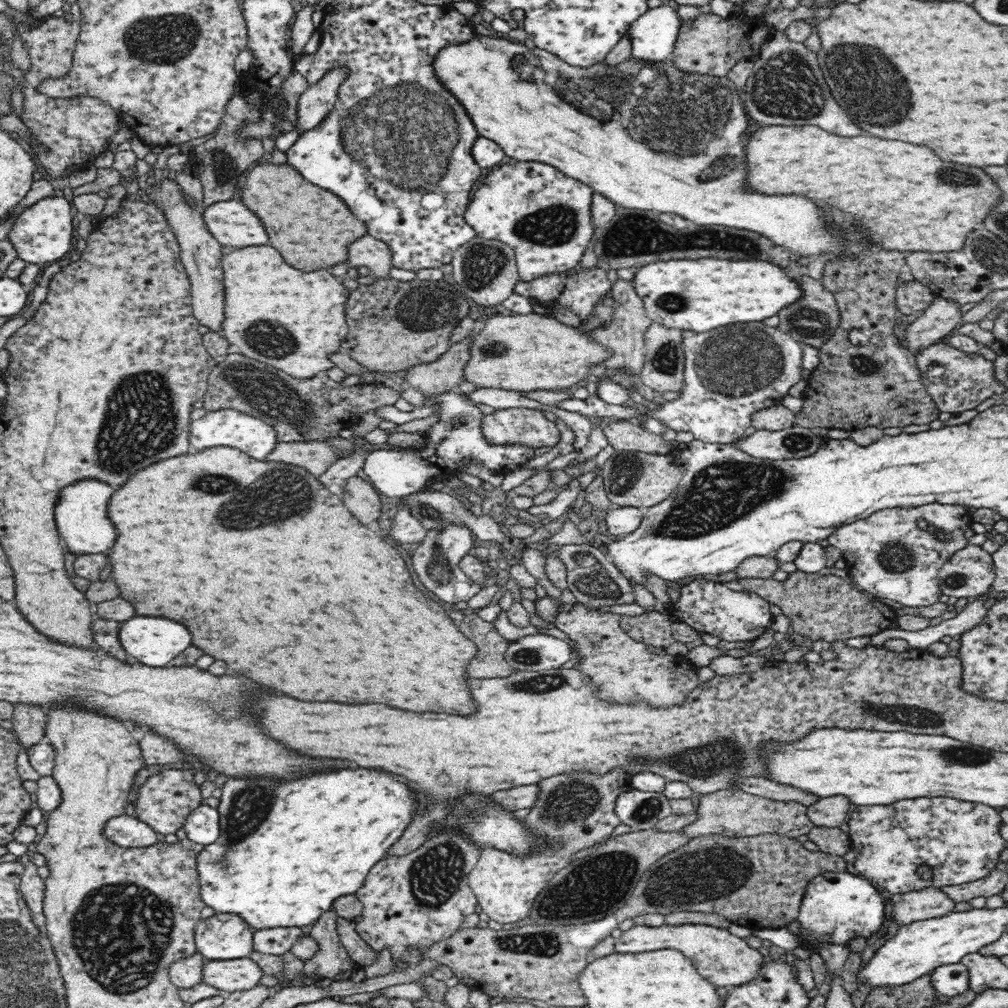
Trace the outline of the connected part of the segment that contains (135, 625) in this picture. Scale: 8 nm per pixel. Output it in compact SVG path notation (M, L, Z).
M134 615L121 622L118 638L122 648L130 656L134 656L140 664L146 664L146 666L166 666L170 660L174 660L192 644L190 632L182 624L162 620L162 618L150 618L150 616Z

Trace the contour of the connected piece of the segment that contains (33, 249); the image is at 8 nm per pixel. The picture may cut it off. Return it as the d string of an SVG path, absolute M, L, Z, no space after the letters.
M52 196L42 198L28 207L14 222L14 226L7 234L7 241L15 248L17 257L23 262L31 264L46 264L64 261L70 250L70 238L72 238L72 218L70 204L64 196Z

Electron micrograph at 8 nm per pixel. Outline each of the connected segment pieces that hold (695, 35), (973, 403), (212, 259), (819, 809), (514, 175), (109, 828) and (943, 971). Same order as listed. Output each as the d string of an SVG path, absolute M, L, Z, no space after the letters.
M712 12L699 13L696 18L690 19L679 16L679 21L670 58L672 65L686 74L706 74L718 78L725 76L741 60L755 59L774 31L762 18L748 15L723 18Z
M935 343L915 353L921 381L940 413L957 415L973 410L982 401L1003 391L1002 385L992 377L993 362L977 354L964 354L948 344Z
M166 181L157 190L161 208L172 231L179 242L181 262L191 283L191 305L193 315L200 326L209 331L222 334L225 312L225 289L223 286L223 268L221 256L224 254L222 246L206 230L200 210L192 210L184 201L181 187L175 181Z
M842 796L816 799L816 802L806 806L806 817L814 827L824 828L839 827L848 819L848 810L852 807Z
M507 160L482 179L482 184L474 190L472 200L466 205L462 218L475 232L475 236L498 240L509 246L514 251L521 279L532 280L544 274L566 272L580 267L580 258L594 231L590 220L593 194L593 190L583 182L570 178L543 162Z
M122 815L104 822L101 835L112 844L122 848L150 846L156 843L156 832L144 822Z
M960 963L945 964L935 968L929 975L933 988L948 997L969 988L967 968Z

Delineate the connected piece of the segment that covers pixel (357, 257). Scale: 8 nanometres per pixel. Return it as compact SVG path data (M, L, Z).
M368 234L355 238L348 243L346 256L350 267L364 266L368 269L368 274L359 278L364 285L372 285L377 281L391 278L391 250L377 238Z

